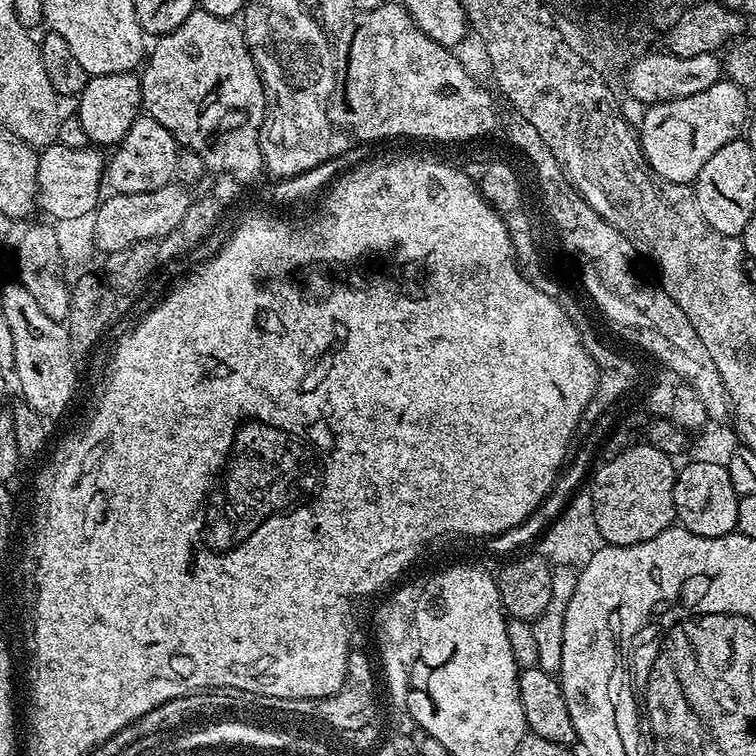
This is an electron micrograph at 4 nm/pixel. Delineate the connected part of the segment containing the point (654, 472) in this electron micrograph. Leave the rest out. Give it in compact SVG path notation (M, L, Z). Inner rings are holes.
M639 442L625 449L613 460L604 460L596 472L596 481L590 484L594 504L594 519L598 534L605 545L634 546L658 538L667 528L673 527L676 520L674 510L674 482L678 471L673 457L662 450L655 449L650 443Z

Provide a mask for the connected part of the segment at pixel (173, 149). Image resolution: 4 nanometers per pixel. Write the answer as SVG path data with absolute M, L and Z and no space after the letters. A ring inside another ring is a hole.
M146 114L137 116L113 152L116 153L109 155L106 160L106 184L112 187L109 189L113 193L142 194L146 190L158 190L173 183L178 145L170 130L166 130L166 126L158 126L154 118Z

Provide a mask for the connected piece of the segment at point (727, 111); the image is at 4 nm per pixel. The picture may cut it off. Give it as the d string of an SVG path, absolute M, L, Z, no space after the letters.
M721 78L710 90L702 90L702 94L651 105L638 127L638 139L652 170L670 182L692 184L702 166L710 162L710 154L722 150L726 142L745 131L750 116L747 98L745 89L733 80Z

